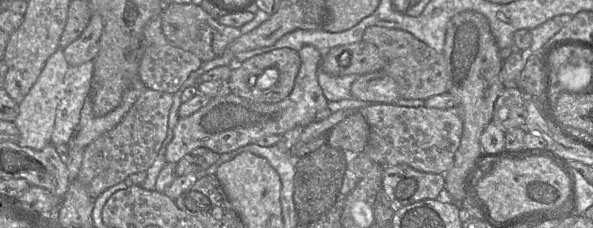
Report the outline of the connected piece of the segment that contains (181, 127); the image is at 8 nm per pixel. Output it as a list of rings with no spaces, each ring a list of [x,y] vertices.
[[[305,45],[298,51],[298,54],[301,59],[300,69],[295,79],[294,87],[285,99],[277,103],[259,103],[239,97],[232,92],[225,96],[211,98],[206,106],[188,117],[178,119],[173,129],[173,138],[166,148],[166,162],[177,164],[186,154],[198,147],[208,148],[218,154],[229,153],[242,146],[256,143],[264,135],[283,135],[297,126],[305,127],[313,122],[316,114],[328,107],[328,101],[318,84],[317,78],[321,52],[314,46]]]

